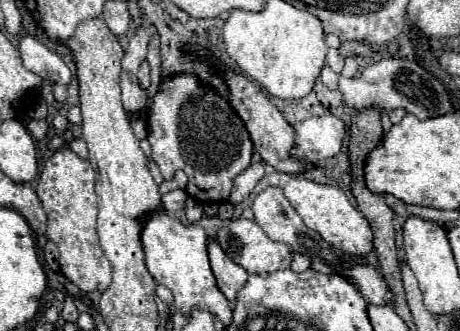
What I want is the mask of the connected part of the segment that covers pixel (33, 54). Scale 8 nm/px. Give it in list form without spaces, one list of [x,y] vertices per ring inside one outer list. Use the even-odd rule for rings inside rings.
[[[25,34],[19,38],[19,54],[23,60],[23,66],[55,84],[69,84],[71,80],[71,70],[65,66],[65,62],[51,52],[49,48],[45,48],[43,44],[39,44],[33,36]]]

